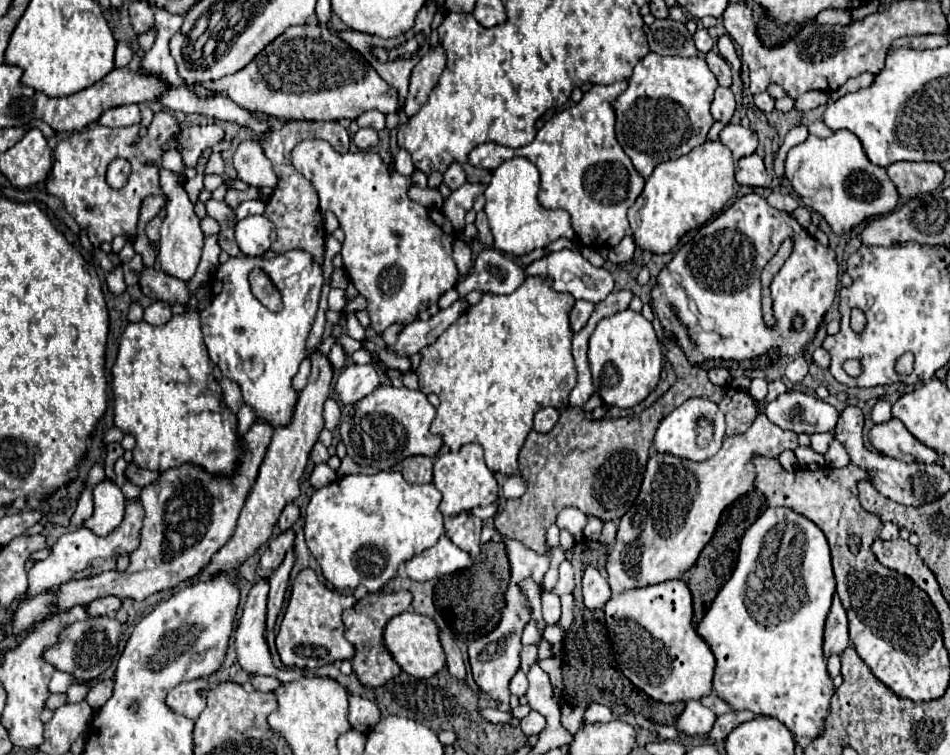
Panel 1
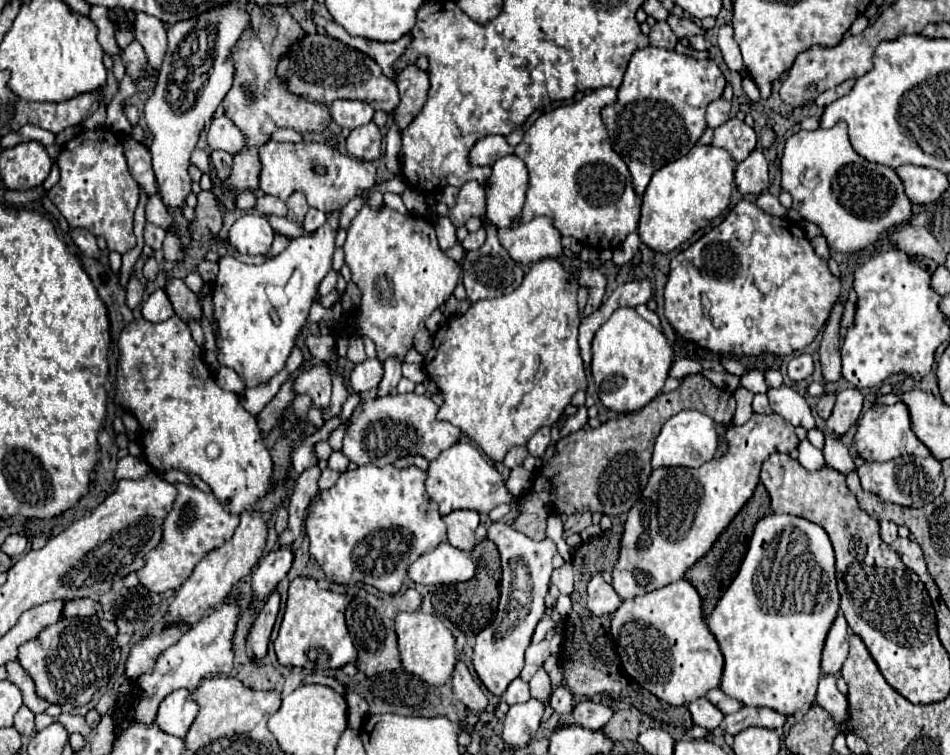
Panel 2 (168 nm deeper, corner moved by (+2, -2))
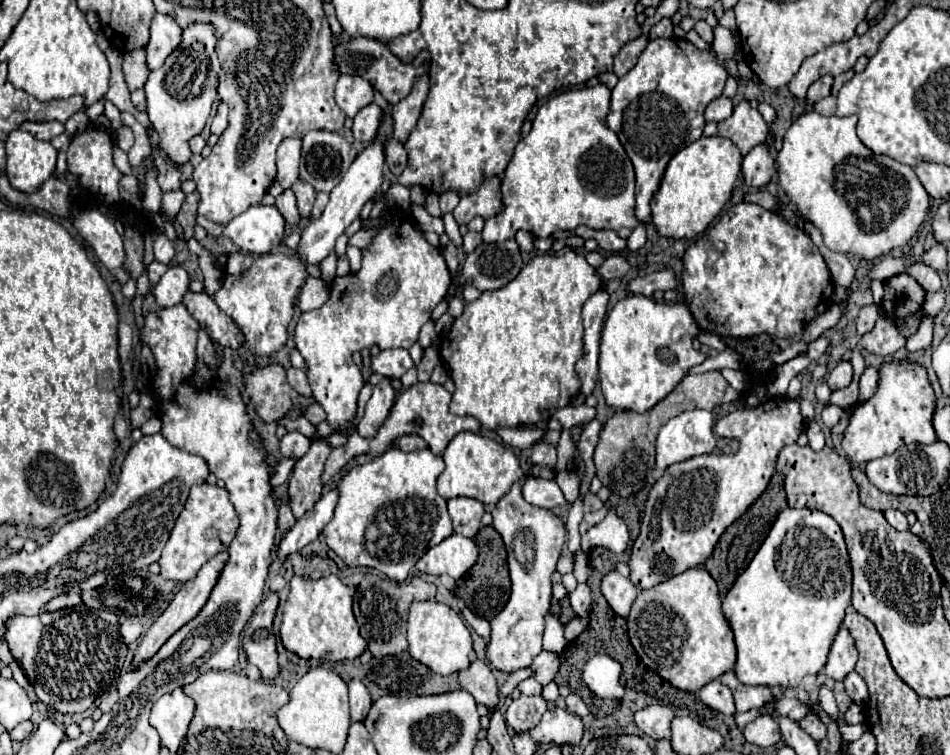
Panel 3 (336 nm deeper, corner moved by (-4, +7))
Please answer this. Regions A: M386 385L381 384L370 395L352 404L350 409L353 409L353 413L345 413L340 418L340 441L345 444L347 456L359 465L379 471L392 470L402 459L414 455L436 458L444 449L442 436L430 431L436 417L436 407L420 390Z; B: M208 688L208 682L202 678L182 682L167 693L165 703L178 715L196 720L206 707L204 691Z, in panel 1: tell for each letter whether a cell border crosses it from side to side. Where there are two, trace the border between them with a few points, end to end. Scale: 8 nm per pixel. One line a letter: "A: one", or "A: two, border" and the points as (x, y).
A: one
B: one

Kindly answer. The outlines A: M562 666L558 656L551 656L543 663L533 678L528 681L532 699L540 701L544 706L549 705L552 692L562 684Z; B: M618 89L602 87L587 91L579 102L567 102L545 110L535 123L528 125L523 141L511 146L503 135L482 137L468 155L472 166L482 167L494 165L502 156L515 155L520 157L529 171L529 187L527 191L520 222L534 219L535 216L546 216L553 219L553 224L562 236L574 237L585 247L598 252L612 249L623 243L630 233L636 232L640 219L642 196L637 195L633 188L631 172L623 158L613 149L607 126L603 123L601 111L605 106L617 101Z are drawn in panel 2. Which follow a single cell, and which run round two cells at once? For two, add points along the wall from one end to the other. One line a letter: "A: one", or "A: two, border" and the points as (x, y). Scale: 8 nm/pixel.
A: two, border (543, 666), (550, 680), (550, 689), (552, 691)
B: one

